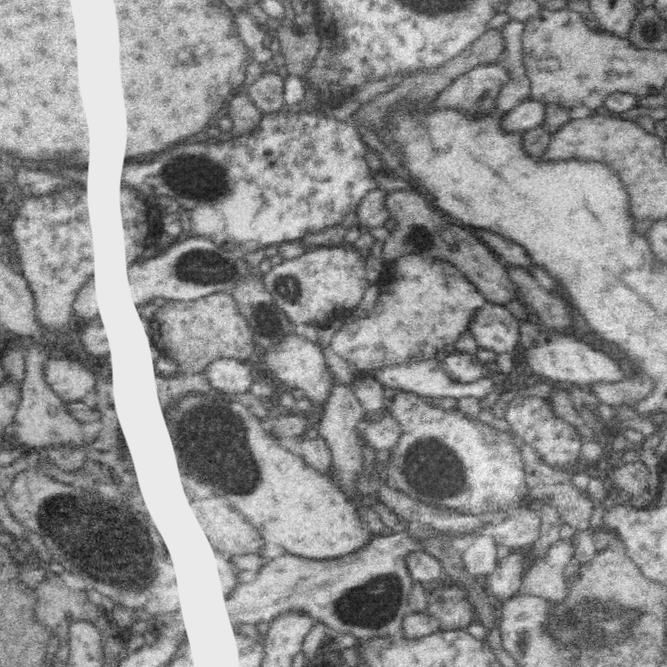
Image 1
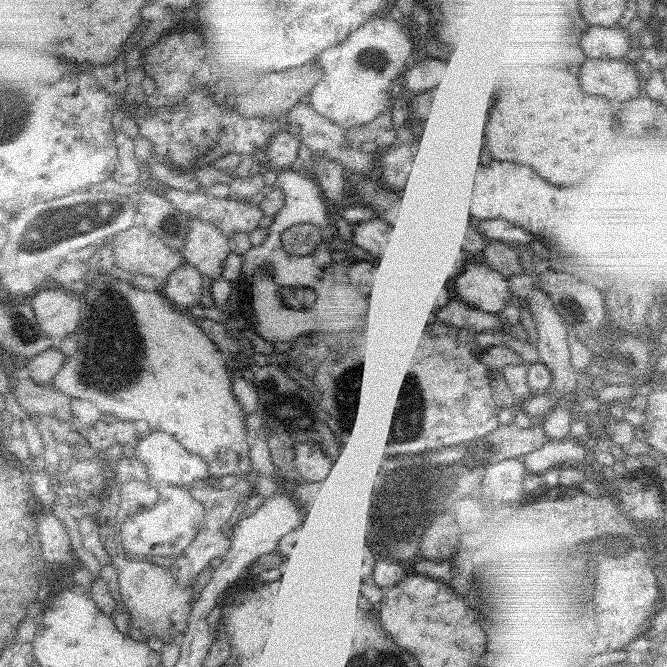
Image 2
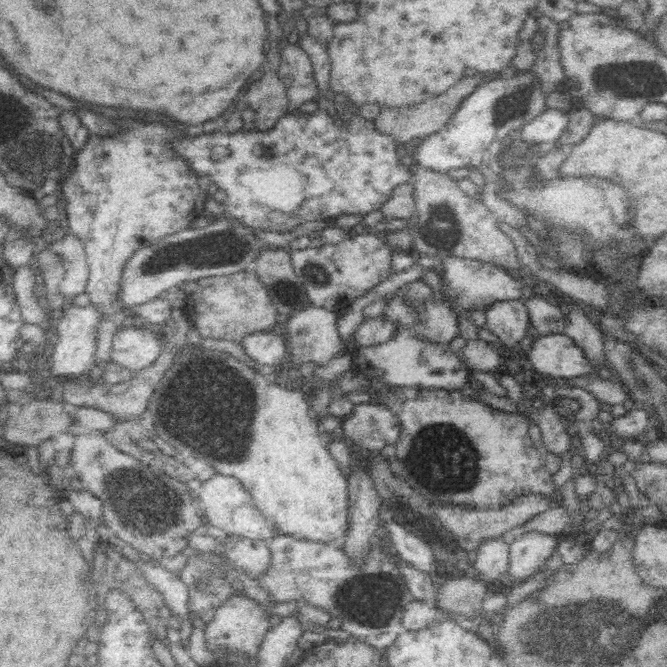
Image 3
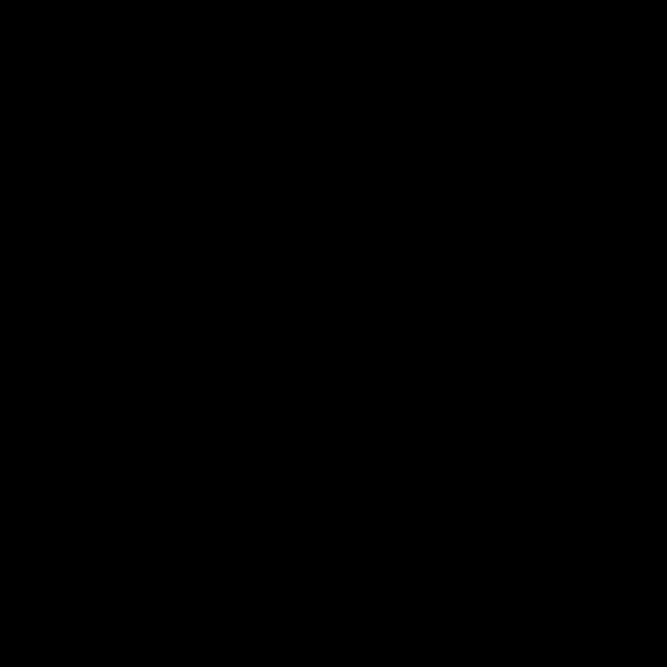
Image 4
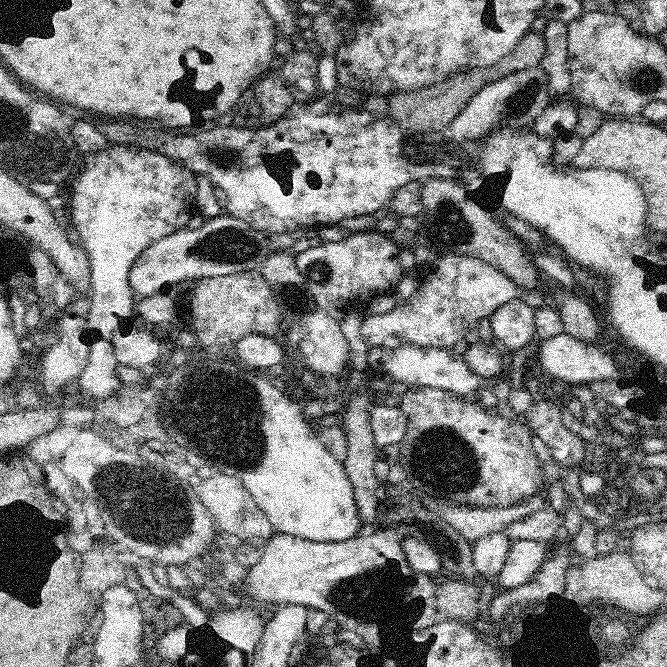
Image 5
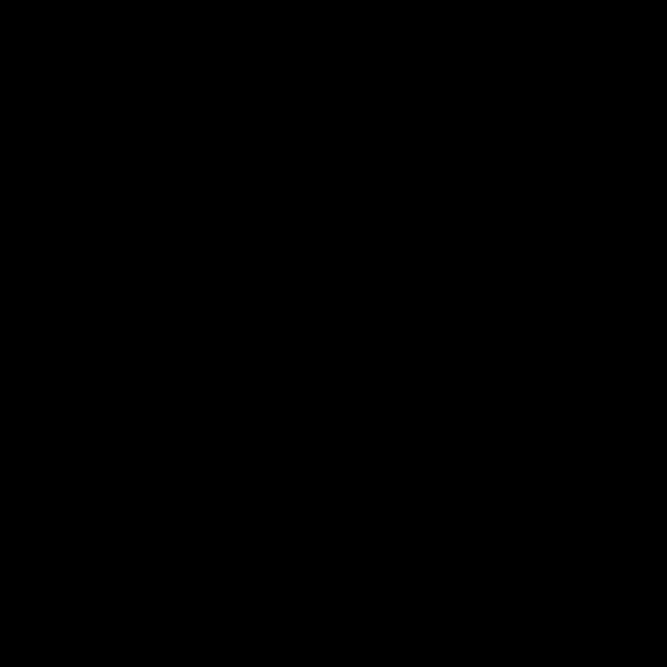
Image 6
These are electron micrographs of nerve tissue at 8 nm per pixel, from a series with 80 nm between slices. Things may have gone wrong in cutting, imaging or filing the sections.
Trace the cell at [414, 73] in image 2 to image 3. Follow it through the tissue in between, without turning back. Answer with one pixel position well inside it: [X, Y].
[550, 126]

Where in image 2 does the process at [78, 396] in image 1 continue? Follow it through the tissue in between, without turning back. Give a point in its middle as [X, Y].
[57, 312]

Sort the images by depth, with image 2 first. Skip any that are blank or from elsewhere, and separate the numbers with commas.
2, 3, 5, 1

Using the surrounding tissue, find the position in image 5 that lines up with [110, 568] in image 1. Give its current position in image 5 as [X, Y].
[153, 536]

